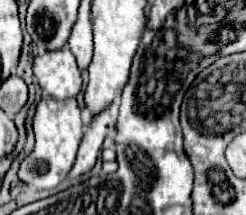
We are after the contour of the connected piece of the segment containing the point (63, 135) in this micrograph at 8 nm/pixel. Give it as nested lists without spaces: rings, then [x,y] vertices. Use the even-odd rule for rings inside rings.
[[[48,95],[42,97],[36,107],[32,129],[36,135],[36,143],[34,149],[22,159],[18,169],[18,179],[22,183],[34,185],[36,189],[54,189],[66,179],[68,171],[72,169],[78,145],[82,141],[82,119],[76,99],[70,97],[66,101],[58,101]]]

